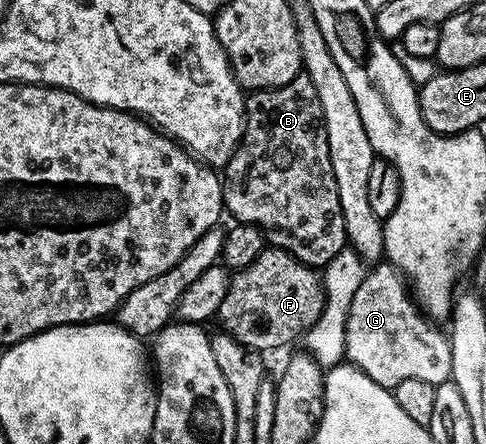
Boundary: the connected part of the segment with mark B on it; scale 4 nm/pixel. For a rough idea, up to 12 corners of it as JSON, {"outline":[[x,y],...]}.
{"outline":[[306,74],[257,88],[222,168],[242,224],[308,224],[312,266],[348,235]]}

